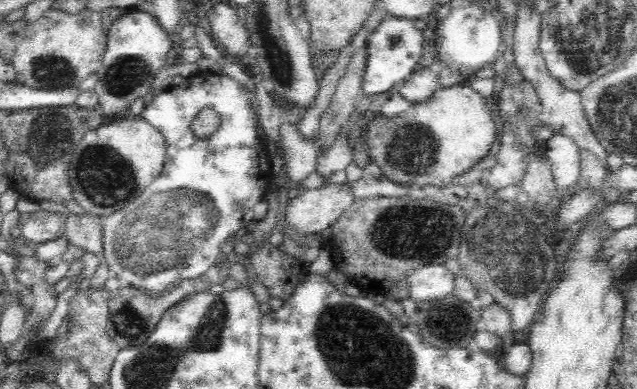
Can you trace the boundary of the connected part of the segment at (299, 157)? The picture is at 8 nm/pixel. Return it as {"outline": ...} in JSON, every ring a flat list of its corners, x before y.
{"outline":[[282,122,280,128,280,143,283,144,285,150,286,177,294,185,300,186,296,189,297,194,302,194,308,189,302,188,302,184,309,180,312,172,316,171,317,149,312,143,302,139,296,131,294,124]]}

